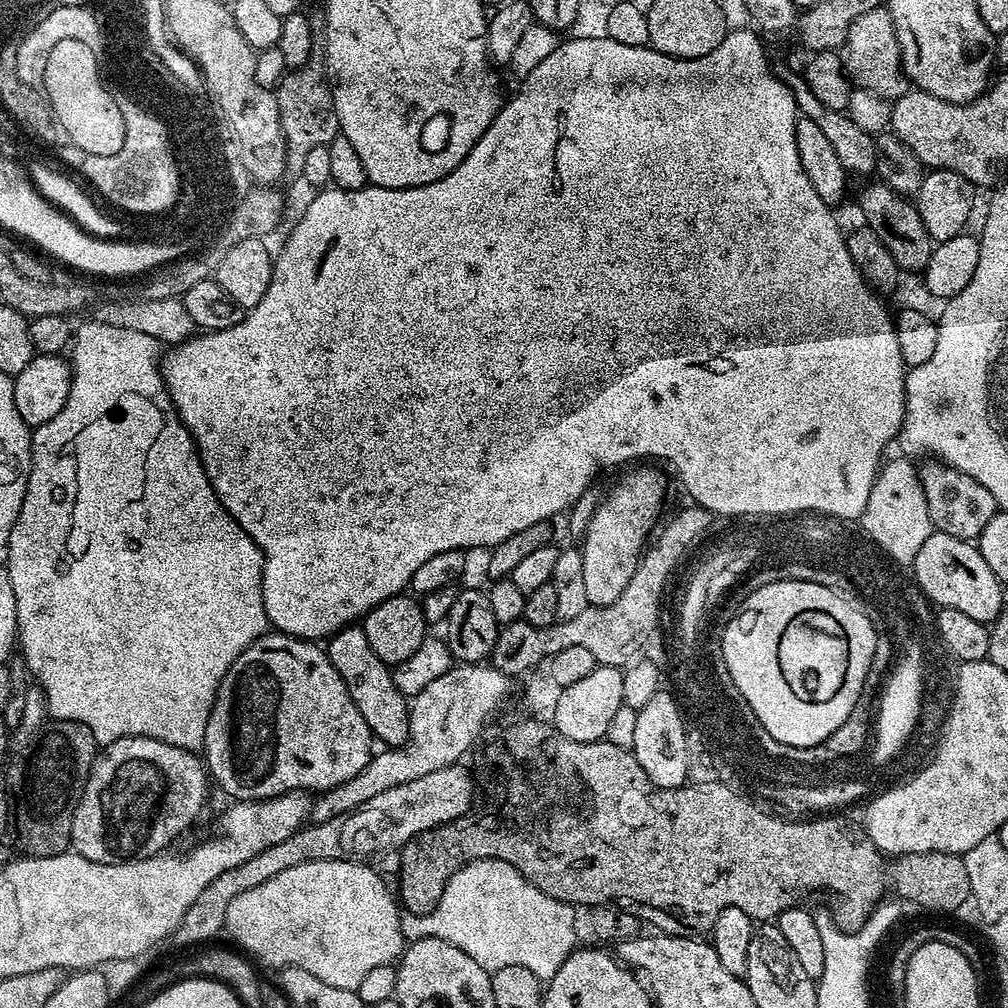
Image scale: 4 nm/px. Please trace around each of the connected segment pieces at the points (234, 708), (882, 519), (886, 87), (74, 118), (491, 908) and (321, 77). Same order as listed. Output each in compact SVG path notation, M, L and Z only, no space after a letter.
M269 630L260 636L247 650L237 658L234 666L222 678L220 688L216 691L216 701L210 710L210 718L206 722L206 738L202 749L203 759L210 773L211 779L225 792L232 796L233 801L242 800L270 800L275 796L282 796L287 792L307 792L309 794L323 794L329 792L334 786L338 786L354 778L368 764L374 755L374 737L366 726L366 718L358 714L358 706L354 706L354 698L350 698L350 690L346 690L346 682L334 670L334 666L328 660L327 651L319 643L310 640L299 640L296 636L287 636L285 632Z
M896 454L896 457L885 459L880 465L880 471L876 474L876 481L870 490L870 498L866 502L864 512L858 517L859 523L869 538L876 536L885 548L889 548L893 555L900 560L909 560L911 556L916 554L916 549L922 550L922 545L926 542L926 538L930 538L930 534L934 531L932 527L932 519L930 518L930 506L926 504L926 494L922 490L922 482L920 481L919 467L909 457L903 454Z
M887 7L870 10L852 23L846 45L846 67L855 87L870 90L870 94L878 94L889 102L897 100L903 92L909 91L910 81L904 74L898 38Z
M66 40L59 42L58 46L50 51L42 92L52 104L58 122L66 126L73 149L95 156L109 156L122 150L122 142L126 138L122 113L104 84L101 61L90 52L85 43Z
M471 860L463 864L446 882L440 901L425 916L401 915L400 925L405 941L422 938L442 938L458 946L478 966L497 972L502 966L526 966L533 974L538 974L541 982L551 980L562 962L577 947L576 916L573 905L561 904L560 901L542 894L525 876L518 874L514 866L501 860Z
M313 58L307 64L303 64L301 68L285 71L274 89L274 95L288 151L287 171L299 174L306 154L310 154L310 150L314 150L314 146L328 145L340 130L325 65L319 59Z

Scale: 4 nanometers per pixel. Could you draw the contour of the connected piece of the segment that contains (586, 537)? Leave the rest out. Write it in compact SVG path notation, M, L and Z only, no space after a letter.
M636 466L596 505L588 531L582 537L582 567L586 581L586 598L591 607L606 606L626 590L626 582L634 578L634 570L653 535L652 527L664 508L664 491L668 484L656 468Z

